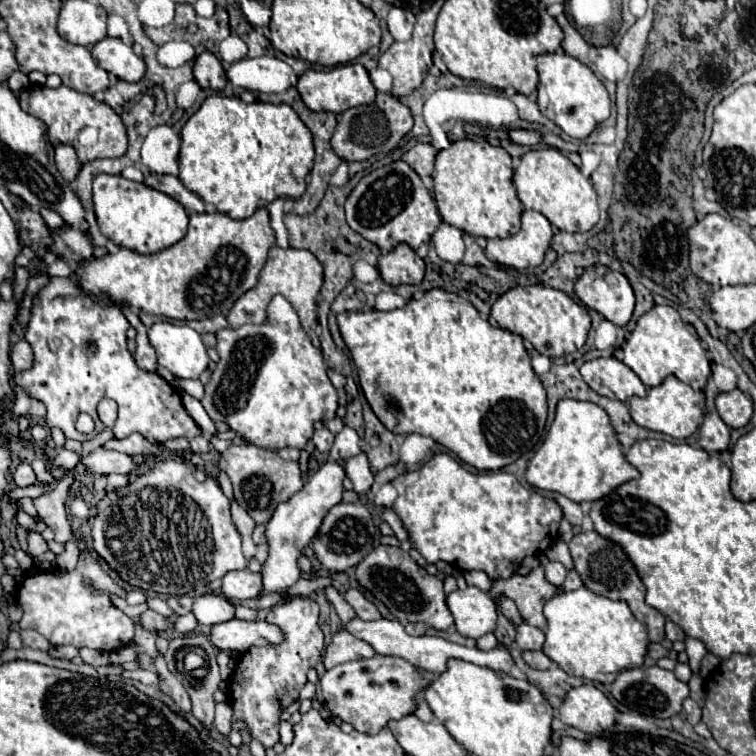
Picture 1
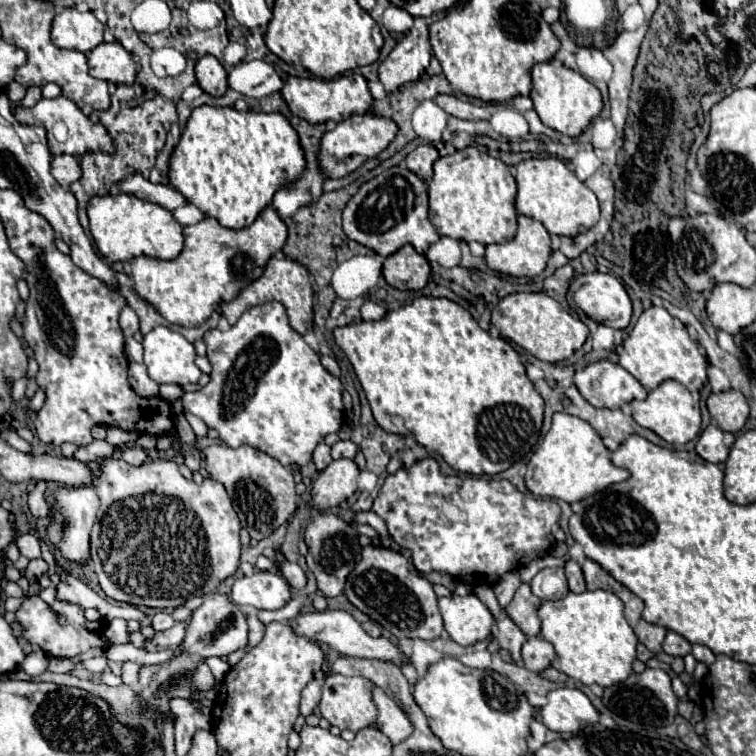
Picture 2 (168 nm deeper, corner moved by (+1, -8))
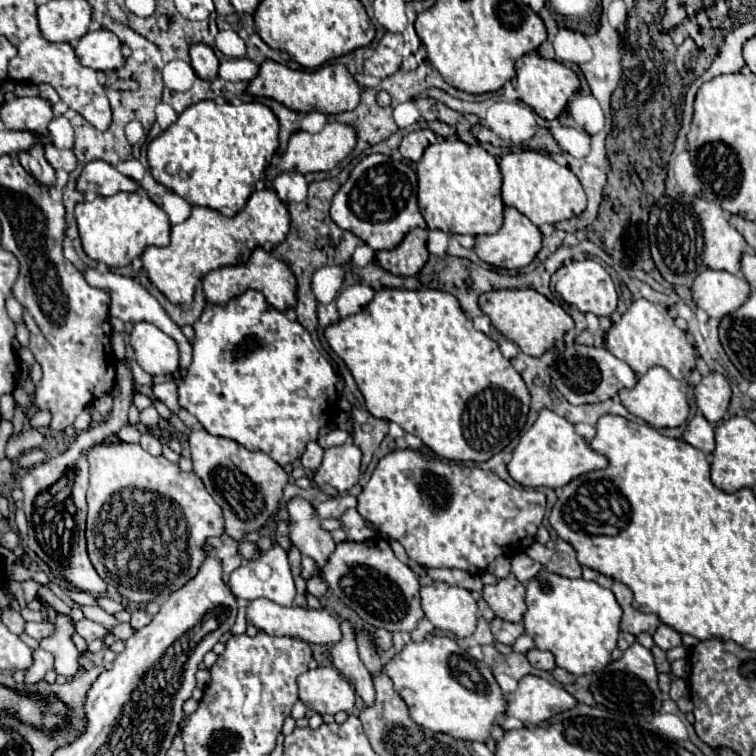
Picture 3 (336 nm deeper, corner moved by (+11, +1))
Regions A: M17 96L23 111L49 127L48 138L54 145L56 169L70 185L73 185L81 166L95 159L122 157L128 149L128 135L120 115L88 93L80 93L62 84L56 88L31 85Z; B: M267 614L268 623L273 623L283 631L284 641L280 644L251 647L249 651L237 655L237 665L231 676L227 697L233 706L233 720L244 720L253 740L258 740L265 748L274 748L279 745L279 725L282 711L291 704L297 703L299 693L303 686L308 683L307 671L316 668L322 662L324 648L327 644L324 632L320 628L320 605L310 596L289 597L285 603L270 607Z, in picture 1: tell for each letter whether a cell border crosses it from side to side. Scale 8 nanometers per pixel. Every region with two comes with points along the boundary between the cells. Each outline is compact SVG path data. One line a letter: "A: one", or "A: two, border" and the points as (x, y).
A: two, border (54, 146), (61, 143), (69, 144), (76, 152), (77, 160), (82, 165)
B: one

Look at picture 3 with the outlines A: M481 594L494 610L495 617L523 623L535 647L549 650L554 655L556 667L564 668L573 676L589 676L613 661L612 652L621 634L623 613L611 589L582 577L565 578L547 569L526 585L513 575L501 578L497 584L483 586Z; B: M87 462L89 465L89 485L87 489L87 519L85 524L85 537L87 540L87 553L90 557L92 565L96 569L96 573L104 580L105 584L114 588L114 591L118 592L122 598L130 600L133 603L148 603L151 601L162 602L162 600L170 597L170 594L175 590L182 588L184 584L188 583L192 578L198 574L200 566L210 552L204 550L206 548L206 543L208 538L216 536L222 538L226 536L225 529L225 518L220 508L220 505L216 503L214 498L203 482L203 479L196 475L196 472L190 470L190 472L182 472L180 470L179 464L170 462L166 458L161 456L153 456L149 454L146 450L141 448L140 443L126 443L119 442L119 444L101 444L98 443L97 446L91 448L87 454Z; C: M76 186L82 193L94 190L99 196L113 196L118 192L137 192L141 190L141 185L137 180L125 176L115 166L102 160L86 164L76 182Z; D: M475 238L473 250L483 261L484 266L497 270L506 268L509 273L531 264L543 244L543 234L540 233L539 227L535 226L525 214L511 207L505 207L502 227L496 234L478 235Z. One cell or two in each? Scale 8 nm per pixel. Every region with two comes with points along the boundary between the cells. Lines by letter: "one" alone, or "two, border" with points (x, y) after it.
A: two, border (525, 585), (524, 603), (526, 608), (523, 613), (523, 622)
B: one
C: one
D: one

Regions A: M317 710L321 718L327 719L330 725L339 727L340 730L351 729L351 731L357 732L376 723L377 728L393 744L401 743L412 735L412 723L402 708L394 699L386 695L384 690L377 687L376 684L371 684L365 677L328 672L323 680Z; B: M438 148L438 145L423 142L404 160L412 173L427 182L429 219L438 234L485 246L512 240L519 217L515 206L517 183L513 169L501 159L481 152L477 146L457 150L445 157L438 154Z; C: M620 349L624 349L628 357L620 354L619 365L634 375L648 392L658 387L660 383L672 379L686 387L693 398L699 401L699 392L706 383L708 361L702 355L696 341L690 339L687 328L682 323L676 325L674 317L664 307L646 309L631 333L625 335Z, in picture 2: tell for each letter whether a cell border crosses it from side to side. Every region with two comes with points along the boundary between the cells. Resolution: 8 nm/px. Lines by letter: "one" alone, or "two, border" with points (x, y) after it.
A: two, border (371, 684), (371, 699), (376, 710), (375, 722)
B: two, border (441, 156), (433, 163), (432, 174), (428, 182)
C: one

